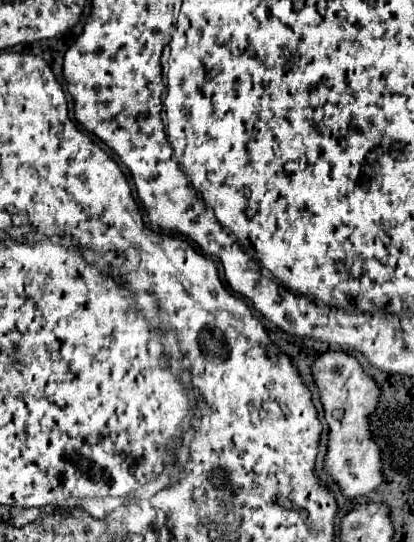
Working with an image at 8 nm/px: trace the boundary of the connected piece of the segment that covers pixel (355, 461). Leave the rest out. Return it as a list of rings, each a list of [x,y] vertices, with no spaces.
[[[347,352],[321,354],[313,364],[313,378],[319,386],[329,424],[329,448],[325,456],[327,472],[339,482],[343,496],[365,496],[383,482],[381,450],[369,430],[369,418],[375,414],[381,388],[363,370],[363,366]]]

